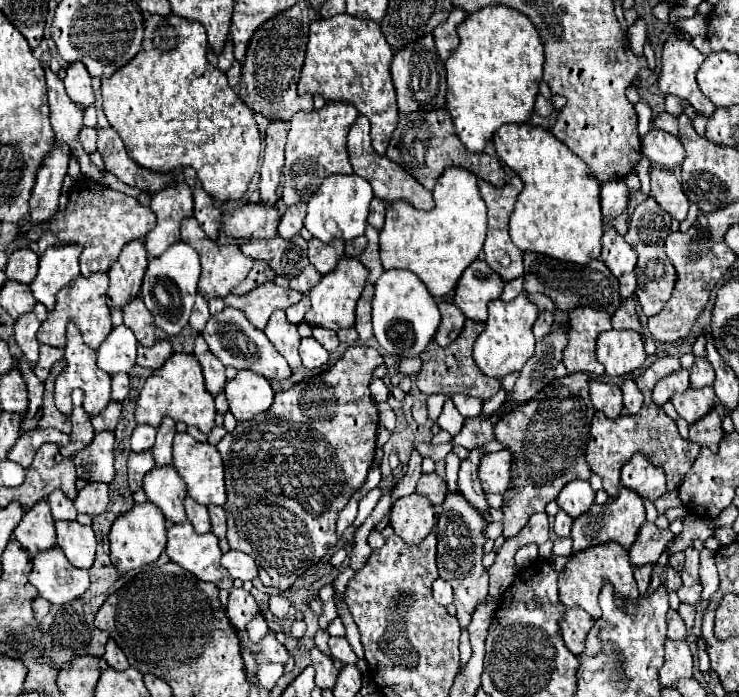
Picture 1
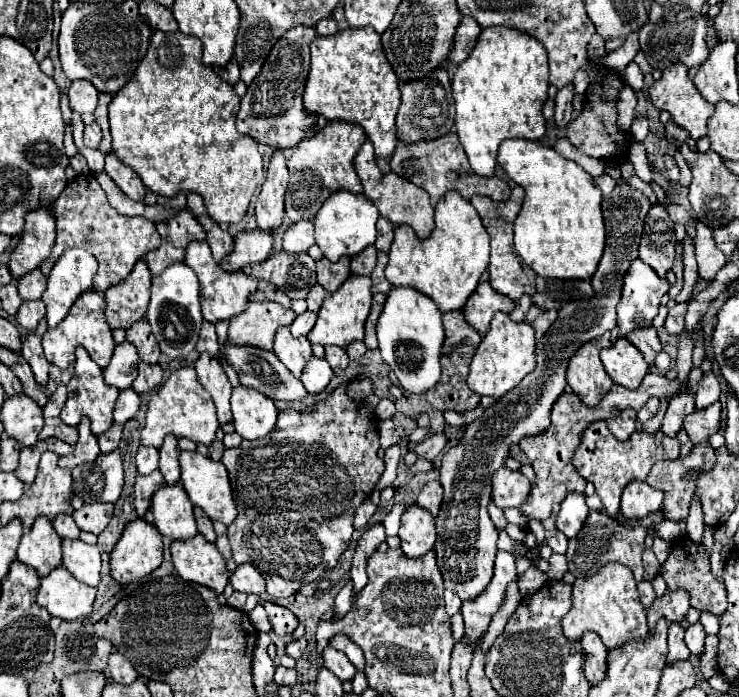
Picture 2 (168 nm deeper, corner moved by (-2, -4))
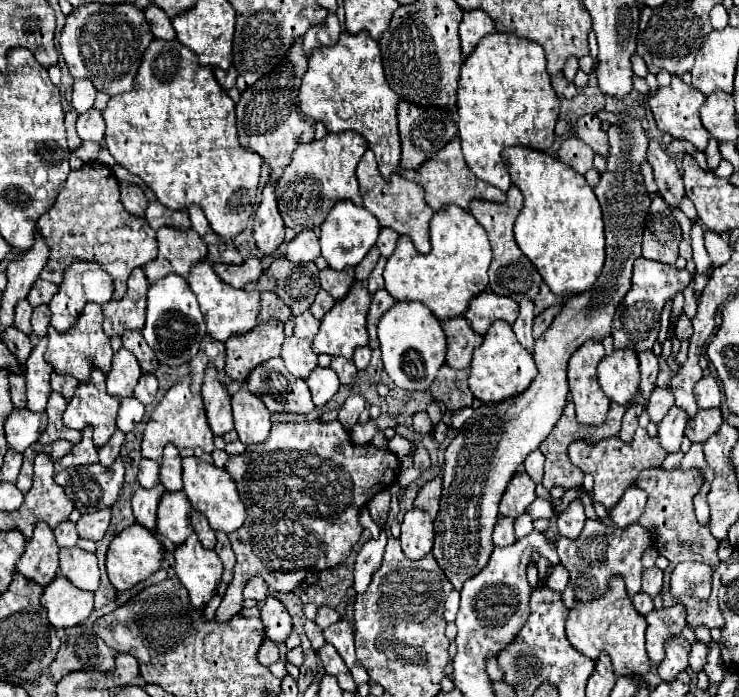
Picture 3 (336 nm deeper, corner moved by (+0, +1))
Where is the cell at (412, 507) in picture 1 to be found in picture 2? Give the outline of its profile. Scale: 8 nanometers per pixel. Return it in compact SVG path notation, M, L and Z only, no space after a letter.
M409 505L401 515L401 549L407 557L421 557L435 545L435 519L423 507Z

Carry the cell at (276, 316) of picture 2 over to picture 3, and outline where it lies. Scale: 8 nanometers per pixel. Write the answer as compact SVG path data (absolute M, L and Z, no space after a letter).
M275 320L259 324L259 326L255 326L255 330L247 332L243 336L229 338L225 342L227 376L233 382L245 384L251 370L255 370L255 366L279 356L283 340L285 340L283 324L275 322Z

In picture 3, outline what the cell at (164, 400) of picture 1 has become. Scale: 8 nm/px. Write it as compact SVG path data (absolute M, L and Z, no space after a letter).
M187 374L155 406L153 416L151 416L151 420L145 426L145 434L143 434L143 442L141 442L143 458L161 462L161 454L163 454L163 448L167 444L173 444L179 450L181 448L201 448L201 450L205 450L209 454L215 450L215 446L213 446L213 432L207 426L207 418L205 418L201 396L191 394L189 386L191 386L191 378Z

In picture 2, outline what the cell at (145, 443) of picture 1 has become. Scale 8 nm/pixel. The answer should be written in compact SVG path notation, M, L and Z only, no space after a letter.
M141 445L137 451L137 471L141 475L149 475L151 471L157 469L157 461L159 461L159 449L155 447L145 447Z

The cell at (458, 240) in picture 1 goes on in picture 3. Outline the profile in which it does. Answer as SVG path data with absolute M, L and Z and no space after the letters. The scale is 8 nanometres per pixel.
M445 206L443 210L435 212L435 216L431 220L431 246L433 246L431 252L427 256L423 256L415 250L413 242L407 236L399 236L397 248L395 248L393 256L387 260L387 266L385 266L385 274L383 274L385 288L389 290L389 294L397 302L415 300L415 302L425 304L435 314L437 320L463 316L469 308L471 298L481 294L489 284L487 268L491 264L491 246L489 246L489 240L487 240L487 232L469 212L461 210L459 206Z

